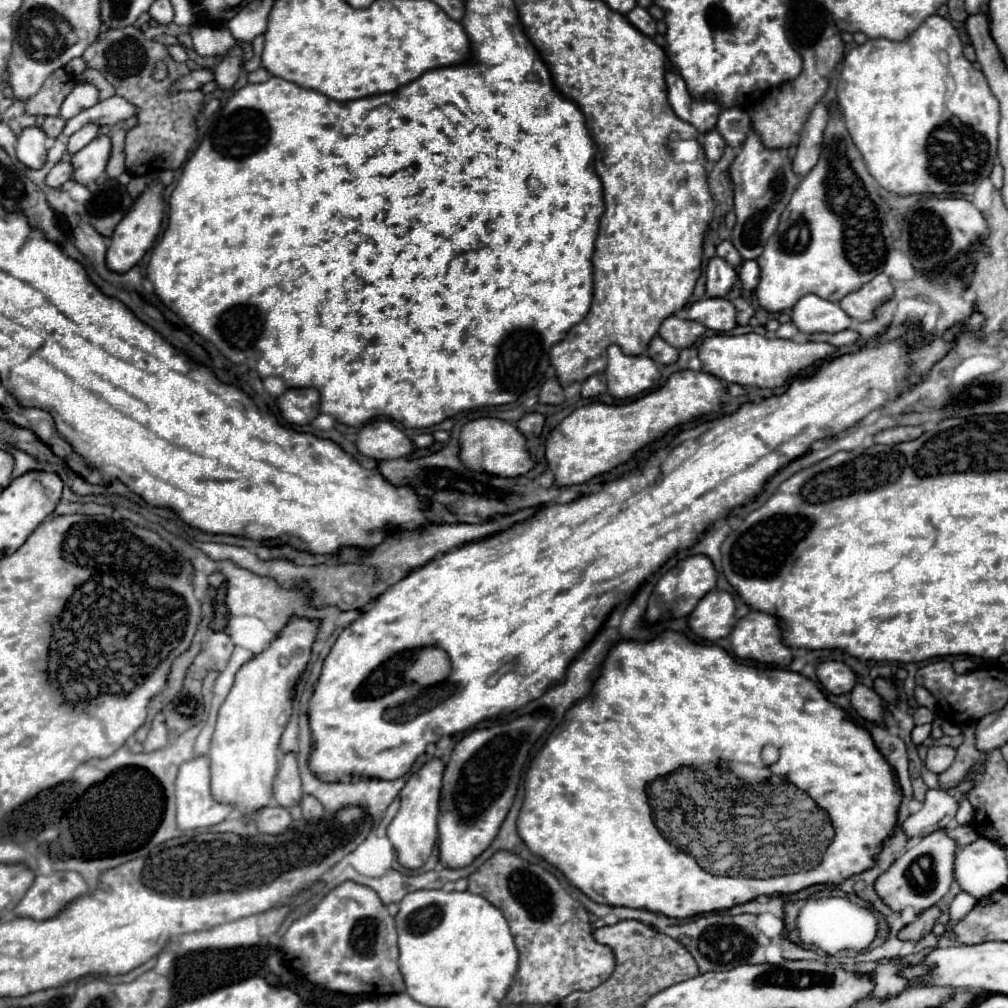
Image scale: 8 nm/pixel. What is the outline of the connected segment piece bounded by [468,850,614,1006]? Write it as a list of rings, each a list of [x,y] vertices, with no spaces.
[[[496,852],[492,858],[488,858],[474,874],[468,878],[468,890],[472,894],[484,896],[490,904],[496,904],[496,908],[502,910],[504,918],[510,924],[510,932],[514,936],[516,948],[520,952],[520,966],[514,978],[514,984],[510,986],[510,992],[506,994],[504,1004],[558,1004],[562,998],[566,998],[570,992],[576,990],[592,990],[594,986],[602,984],[606,978],[610,978],[610,970],[614,970],[614,954],[610,954],[608,946],[602,946],[594,942],[592,928],[588,922],[586,908],[574,900],[560,882],[546,872],[538,864],[528,864],[526,860],[514,856],[512,852]]]

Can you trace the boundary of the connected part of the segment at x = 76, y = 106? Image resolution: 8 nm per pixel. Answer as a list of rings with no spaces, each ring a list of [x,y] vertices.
[[[76,84],[74,90],[66,96],[66,100],[62,102],[62,110],[60,110],[60,116],[64,120],[70,120],[72,116],[76,116],[78,112],[94,106],[98,102],[98,88],[94,84]]]

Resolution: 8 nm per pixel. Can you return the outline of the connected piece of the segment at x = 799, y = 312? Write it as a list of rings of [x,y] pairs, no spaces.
[[[806,294],[792,310],[792,322],[802,334],[836,334],[852,326],[852,318],[834,302],[828,302],[816,294]]]

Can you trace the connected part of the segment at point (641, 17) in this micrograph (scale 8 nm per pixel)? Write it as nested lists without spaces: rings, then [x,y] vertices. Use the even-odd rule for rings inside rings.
[[[636,6],[626,18],[628,18],[628,22],[630,22],[636,30],[640,30],[644,36],[654,38],[654,34],[656,34],[656,22],[654,22],[654,18],[648,14],[648,10]]]

